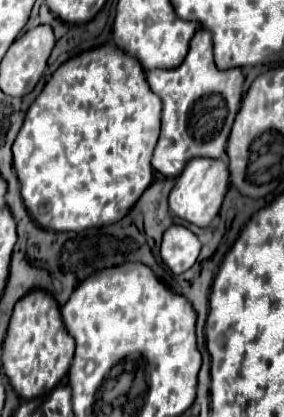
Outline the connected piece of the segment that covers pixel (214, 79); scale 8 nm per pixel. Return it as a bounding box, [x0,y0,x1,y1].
[146,29,244,177]

